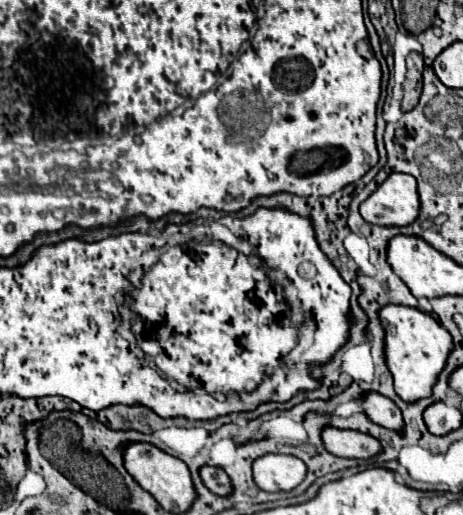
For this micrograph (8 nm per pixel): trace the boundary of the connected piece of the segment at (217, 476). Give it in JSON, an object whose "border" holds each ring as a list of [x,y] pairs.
{"border":[[[202,466],[200,468],[200,478],[202,478],[202,482],[204,482],[204,486],[210,490],[210,492],[214,492],[214,494],[218,494],[218,496],[226,496],[226,494],[230,494],[230,478],[228,478],[228,474],[224,472],[224,470],[220,470],[220,468],[216,468],[216,466]]]}

